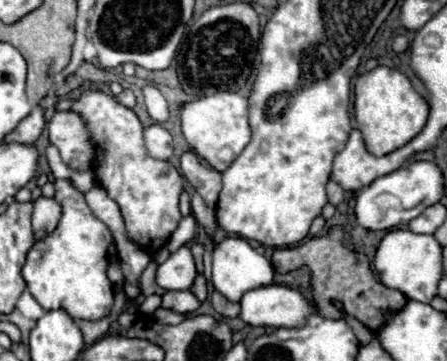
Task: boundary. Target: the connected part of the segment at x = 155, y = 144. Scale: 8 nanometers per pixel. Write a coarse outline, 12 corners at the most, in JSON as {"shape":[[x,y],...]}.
{"shape":[[161,124],[145,128],[147,152],[169,160],[173,138]]}

